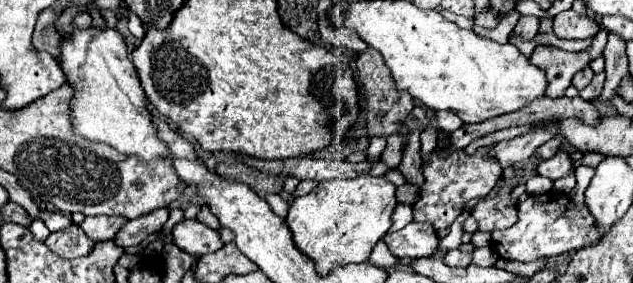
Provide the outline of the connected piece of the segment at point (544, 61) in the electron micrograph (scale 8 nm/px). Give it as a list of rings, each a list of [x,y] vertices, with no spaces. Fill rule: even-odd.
[[[601,29],[593,37],[593,43],[585,51],[579,51],[579,53],[569,53],[569,51],[551,47],[551,45],[535,47],[535,51],[531,55],[531,63],[541,67],[547,73],[549,87],[547,87],[545,95],[563,97],[565,89],[571,85],[573,75],[577,71],[581,71],[583,67],[587,67],[591,59],[599,57],[605,43],[607,43],[607,31]]]

